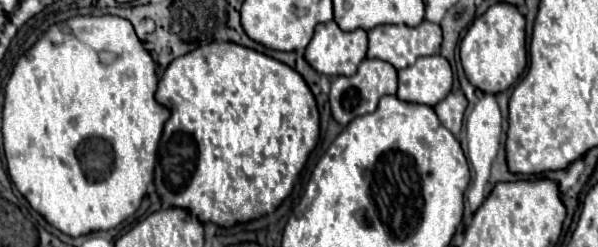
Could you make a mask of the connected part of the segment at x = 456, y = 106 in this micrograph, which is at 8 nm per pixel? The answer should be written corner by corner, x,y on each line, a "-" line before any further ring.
451,92
441,102
435,104
435,112
437,112
441,124
455,136
461,132
465,108
467,108
467,98
463,92

